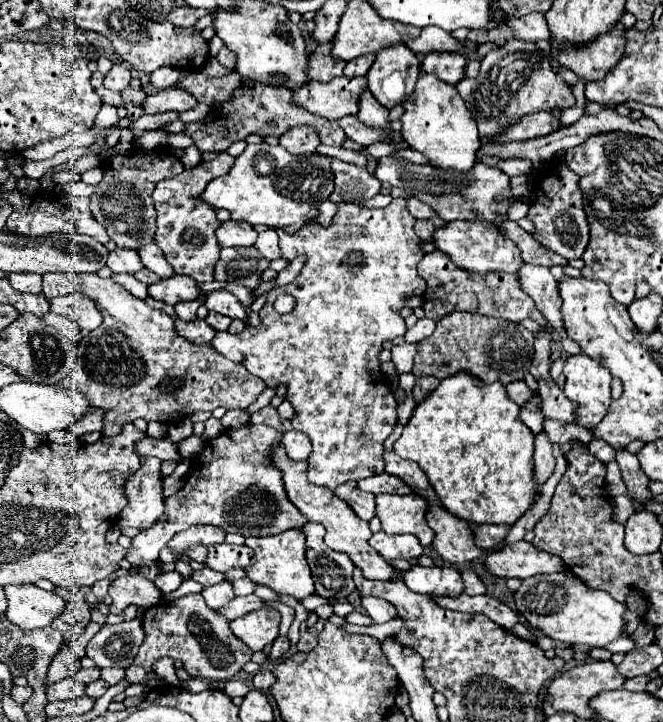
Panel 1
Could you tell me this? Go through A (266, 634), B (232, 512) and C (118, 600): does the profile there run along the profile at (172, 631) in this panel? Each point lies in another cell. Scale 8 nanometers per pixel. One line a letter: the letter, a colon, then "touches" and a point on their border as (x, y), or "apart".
A: touches (238, 638)
B: apart
C: touches (154, 605)

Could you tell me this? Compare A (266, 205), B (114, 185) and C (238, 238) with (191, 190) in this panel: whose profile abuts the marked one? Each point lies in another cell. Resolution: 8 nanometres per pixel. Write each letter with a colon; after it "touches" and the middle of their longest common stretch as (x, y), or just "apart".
A: touches (206, 185)
B: touches (153, 201)
C: touches (215, 235)

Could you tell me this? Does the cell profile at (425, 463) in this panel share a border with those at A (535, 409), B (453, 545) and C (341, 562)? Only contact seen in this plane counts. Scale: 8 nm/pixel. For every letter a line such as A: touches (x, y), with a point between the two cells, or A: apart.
A: touches (524, 423)
B: touches (457, 516)
C: apart

